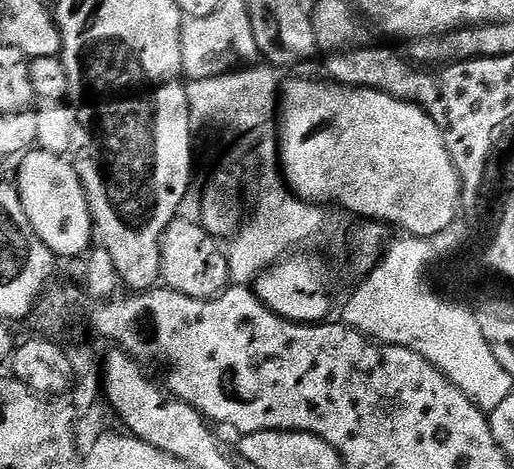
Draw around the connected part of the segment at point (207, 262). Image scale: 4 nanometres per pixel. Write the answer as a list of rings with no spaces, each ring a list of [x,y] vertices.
[[[179,218],[162,235],[162,280],[180,294],[197,300],[215,300],[231,287],[230,257],[201,223]]]

